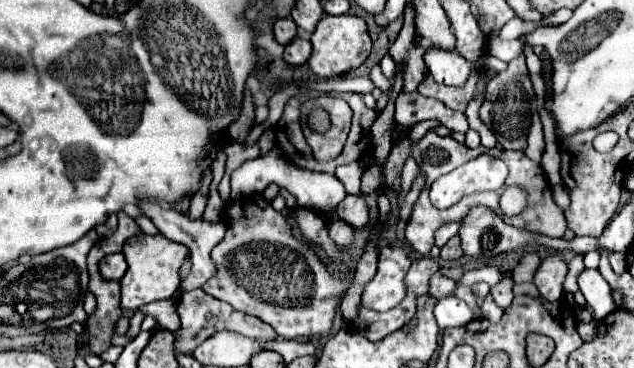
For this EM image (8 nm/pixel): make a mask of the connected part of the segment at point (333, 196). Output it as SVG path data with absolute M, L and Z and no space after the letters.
M273 147L271 151L267 151L267 155L261 155L254 159L245 161L245 165L241 165L237 171L233 171L230 178L231 199L241 199L247 195L255 195L265 191L267 185L277 183L283 189L289 189L289 193L293 193L299 201L299 207L307 207L319 213L329 213L331 209L335 209L345 197L347 191L343 187L343 183L333 175L333 173L317 173L317 171L307 171L301 167L295 167L279 147Z

